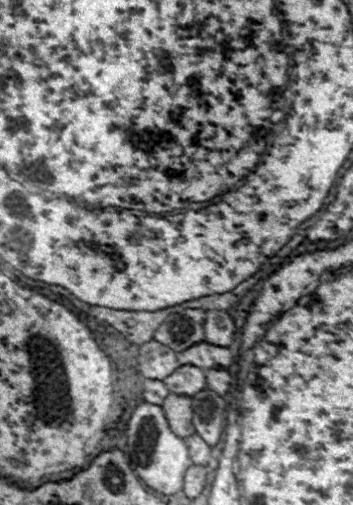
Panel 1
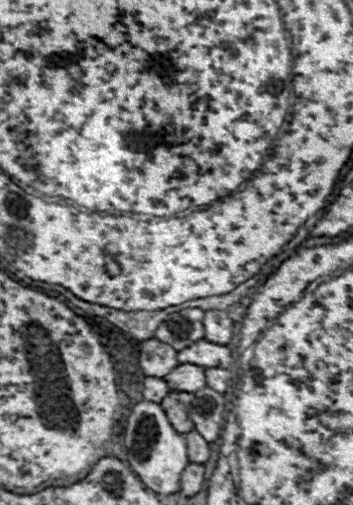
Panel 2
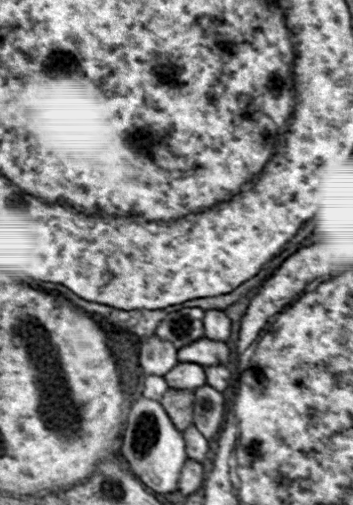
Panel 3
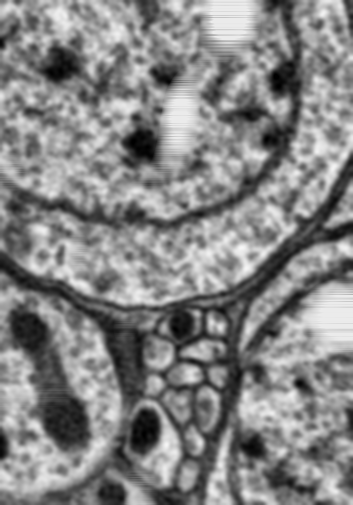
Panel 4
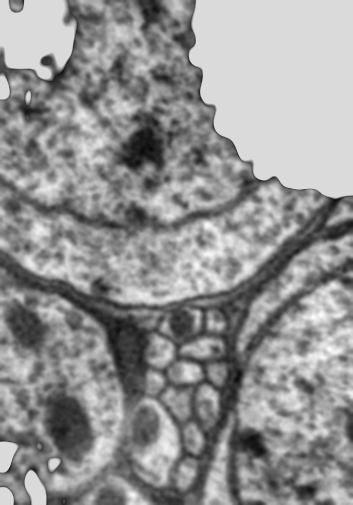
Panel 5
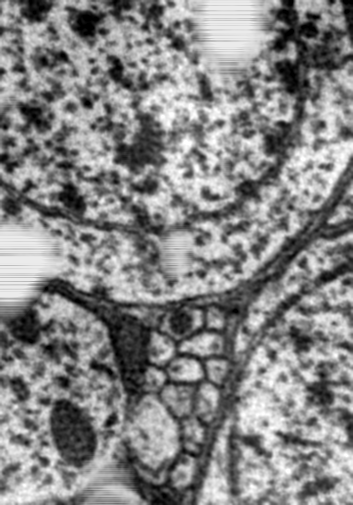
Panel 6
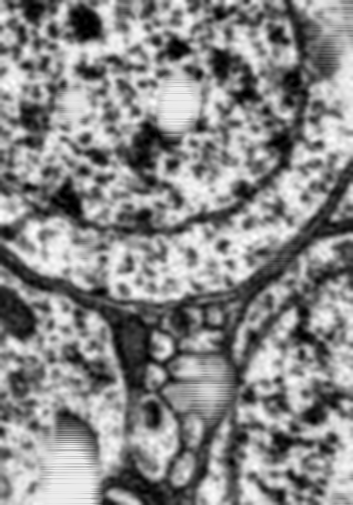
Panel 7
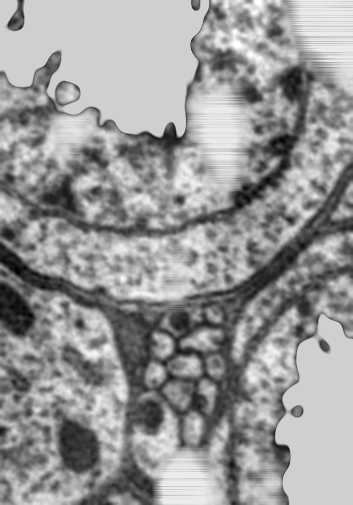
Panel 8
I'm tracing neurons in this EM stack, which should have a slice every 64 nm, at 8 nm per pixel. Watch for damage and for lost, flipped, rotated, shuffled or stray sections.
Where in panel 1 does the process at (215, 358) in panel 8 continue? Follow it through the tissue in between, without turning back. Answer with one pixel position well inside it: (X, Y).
(220, 380)

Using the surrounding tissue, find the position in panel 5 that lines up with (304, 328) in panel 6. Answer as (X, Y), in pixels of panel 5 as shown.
(304, 328)

